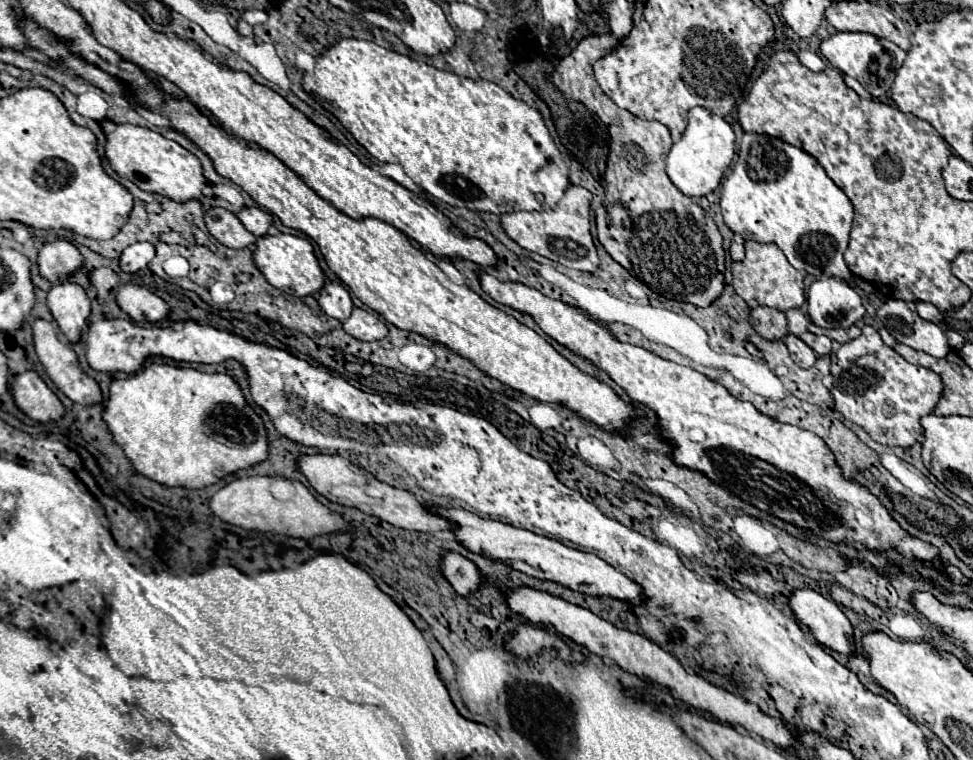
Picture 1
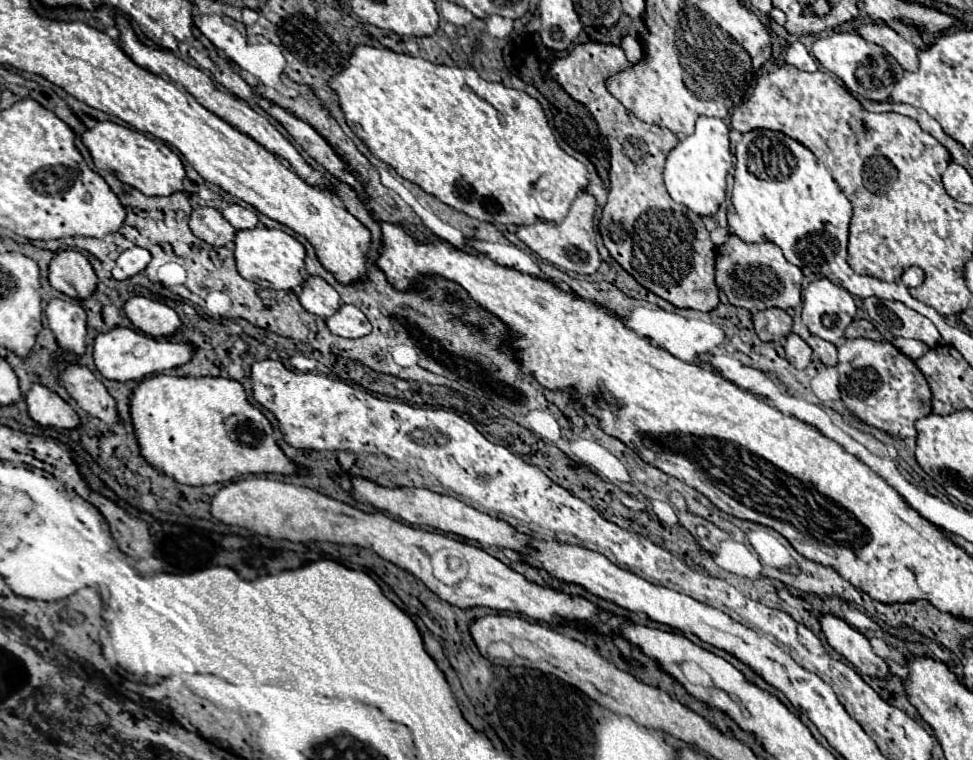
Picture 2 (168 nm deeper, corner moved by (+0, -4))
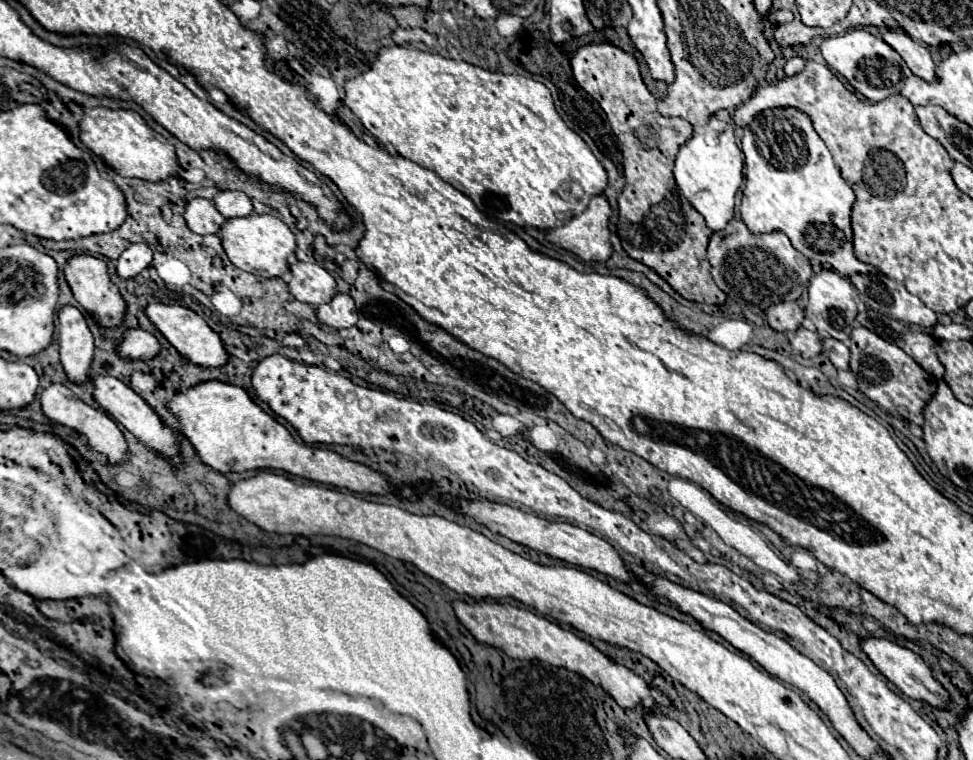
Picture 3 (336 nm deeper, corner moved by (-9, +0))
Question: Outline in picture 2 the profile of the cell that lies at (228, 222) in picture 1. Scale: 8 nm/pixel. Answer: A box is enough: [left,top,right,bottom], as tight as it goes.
[189,208,235,246]

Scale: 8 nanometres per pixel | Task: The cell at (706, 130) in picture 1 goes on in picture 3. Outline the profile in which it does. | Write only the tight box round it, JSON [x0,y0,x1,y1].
[674,118,744,230]

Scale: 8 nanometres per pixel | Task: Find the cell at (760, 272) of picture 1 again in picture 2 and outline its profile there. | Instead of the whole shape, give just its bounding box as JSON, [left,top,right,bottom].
[715,236,803,310]

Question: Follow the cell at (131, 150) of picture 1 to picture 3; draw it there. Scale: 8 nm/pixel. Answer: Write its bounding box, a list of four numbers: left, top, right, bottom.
[80,106,178,182]

